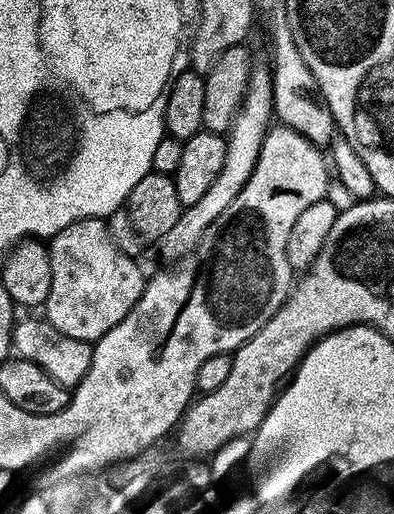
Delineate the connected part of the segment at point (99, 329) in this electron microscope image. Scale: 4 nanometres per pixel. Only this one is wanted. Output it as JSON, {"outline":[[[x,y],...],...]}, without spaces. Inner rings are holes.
{"outline":[[[103,219],[79,220],[57,236],[51,237],[52,249],[52,277],[50,278],[50,294],[42,305],[42,312],[46,319],[54,326],[54,330],[62,330],[62,334],[70,334],[70,338],[95,342],[101,340],[130,310],[140,301],[144,292],[146,277],[140,269],[140,264],[125,249],[116,243],[112,229]]]}

